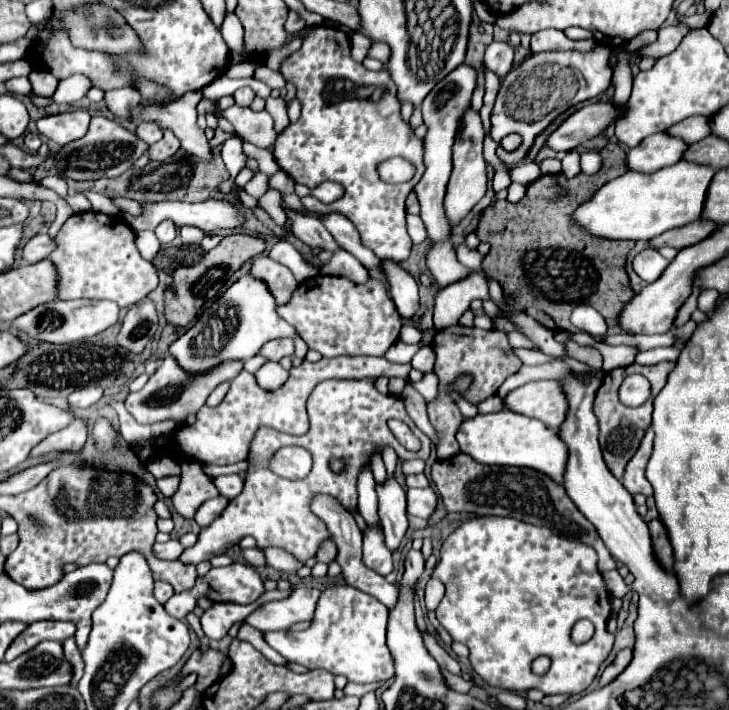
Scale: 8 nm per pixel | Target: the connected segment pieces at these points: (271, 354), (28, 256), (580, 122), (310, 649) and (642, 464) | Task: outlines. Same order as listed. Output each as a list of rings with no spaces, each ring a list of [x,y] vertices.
[[[273,339],[267,341],[263,345],[263,349],[259,351],[259,355],[263,355],[269,361],[279,361],[287,355],[293,355],[293,341],[291,339]]]
[[[45,233],[45,235],[35,235],[33,239],[29,239],[27,241],[27,245],[23,247],[23,259],[27,261],[27,263],[37,263],[37,261],[41,261],[41,259],[45,259],[51,251],[55,249],[55,243],[53,243],[53,239]]]
[[[593,103],[585,105],[573,115],[569,115],[545,141],[545,147],[553,151],[569,151],[581,145],[587,139],[593,139],[597,133],[607,129],[623,109],[615,109],[611,103]]]
[[[343,583],[329,585],[321,591],[313,621],[305,631],[269,631],[265,641],[287,661],[307,669],[325,669],[343,675],[355,683],[389,681],[393,677],[393,659],[385,643],[389,609],[375,597]]]
[[[649,427],[645,431],[645,437],[641,439],[641,445],[637,449],[637,453],[631,457],[631,461],[627,463],[627,469],[625,469],[625,475],[621,479],[621,483],[627,487],[629,493],[643,493],[645,497],[653,495],[653,487],[651,483],[647,481],[645,477],[645,467],[647,467],[647,461],[651,457],[651,445],[653,445],[653,429]]]

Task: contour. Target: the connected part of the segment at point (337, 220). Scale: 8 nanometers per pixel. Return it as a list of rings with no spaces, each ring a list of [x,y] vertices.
[[[323,213],[323,215],[319,215],[319,219],[323,219],[323,225],[327,227],[327,231],[331,231],[337,245],[341,249],[349,251],[351,255],[355,255],[355,259],[359,259],[363,263],[363,267],[373,269],[379,265],[379,259],[375,257],[375,253],[369,251],[369,247],[363,247],[357,227],[345,215]]]

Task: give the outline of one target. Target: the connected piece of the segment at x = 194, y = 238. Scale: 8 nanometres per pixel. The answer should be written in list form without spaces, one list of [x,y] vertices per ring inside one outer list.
[[[181,227],[179,235],[181,235],[185,245],[193,245],[193,243],[199,243],[205,237],[205,231],[201,231],[197,227]]]

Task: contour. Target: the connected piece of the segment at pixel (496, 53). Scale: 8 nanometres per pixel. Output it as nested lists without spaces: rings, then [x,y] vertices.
[[[493,41],[485,51],[485,67],[503,79],[513,69],[513,47],[507,41]]]

